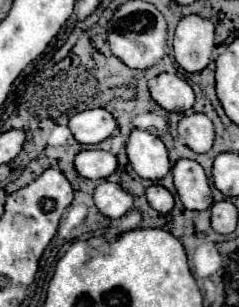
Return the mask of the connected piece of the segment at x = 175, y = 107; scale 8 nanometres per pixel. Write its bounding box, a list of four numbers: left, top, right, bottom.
[150,74,194,112]

